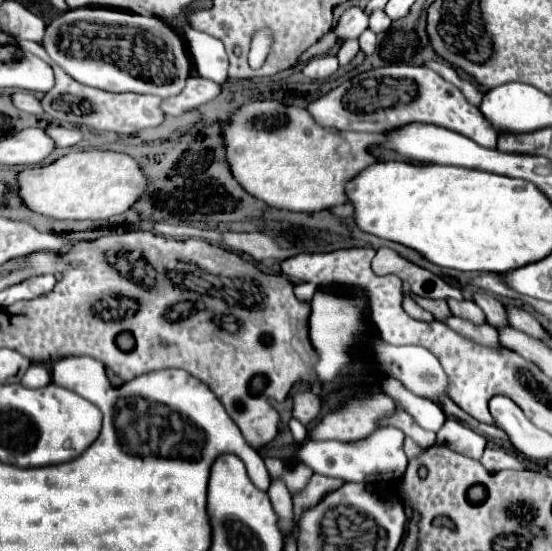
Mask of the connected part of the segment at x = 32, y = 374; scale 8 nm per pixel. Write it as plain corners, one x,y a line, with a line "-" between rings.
31,364
29,370
25,372
25,376
21,378
21,384
27,388
43,388
51,382
49,370
45,364

